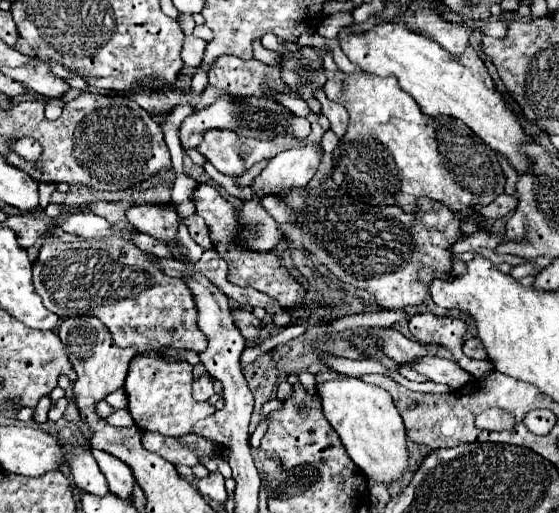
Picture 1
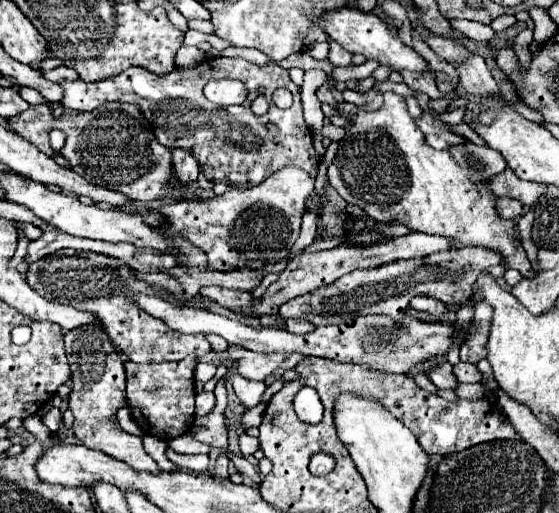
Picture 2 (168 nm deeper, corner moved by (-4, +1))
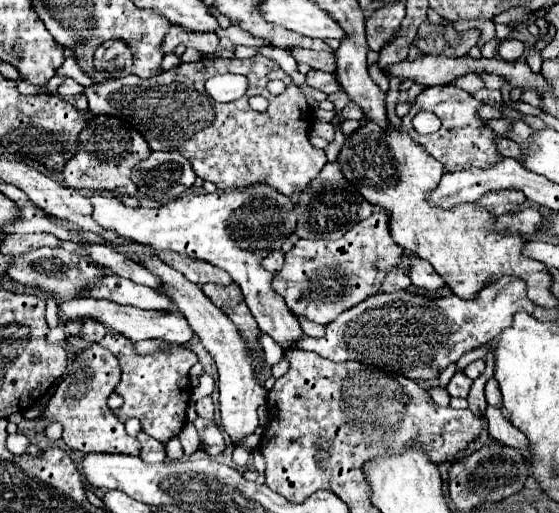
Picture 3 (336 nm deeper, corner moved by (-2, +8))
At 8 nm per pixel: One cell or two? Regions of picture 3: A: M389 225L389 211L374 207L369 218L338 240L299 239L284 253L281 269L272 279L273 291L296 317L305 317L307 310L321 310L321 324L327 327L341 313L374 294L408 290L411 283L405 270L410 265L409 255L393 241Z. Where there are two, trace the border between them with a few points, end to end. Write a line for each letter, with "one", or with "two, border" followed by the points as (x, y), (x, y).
A: two, border (404, 253), (384, 277), (378, 290), (379, 292)

